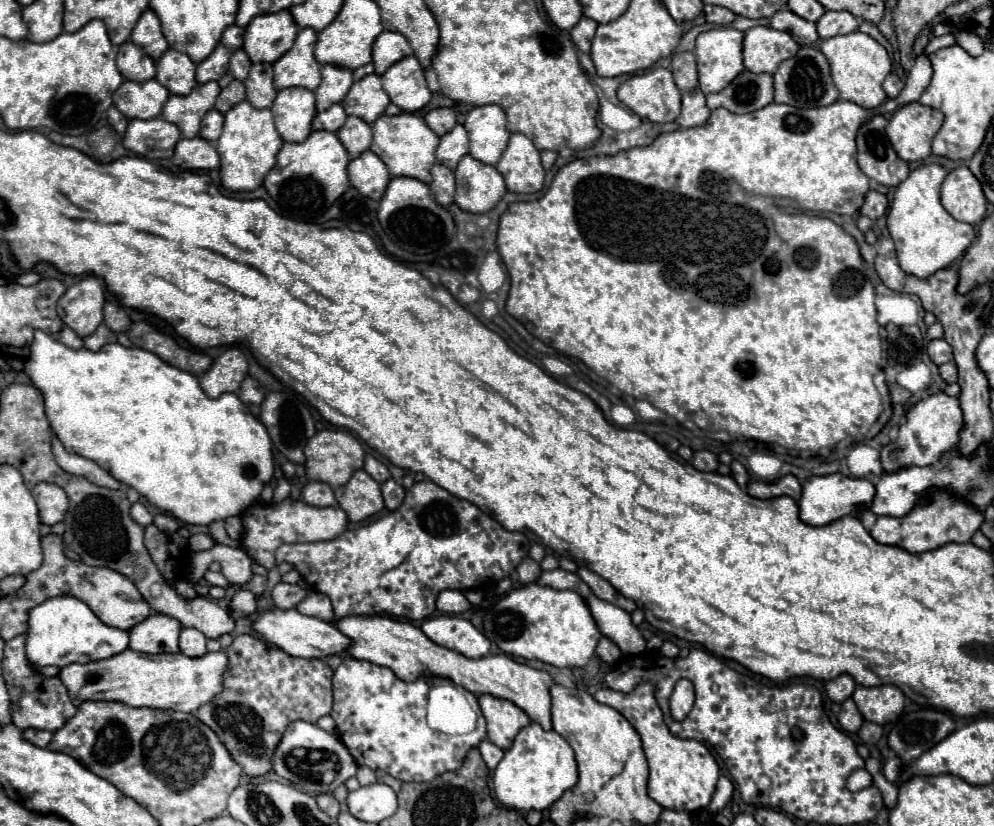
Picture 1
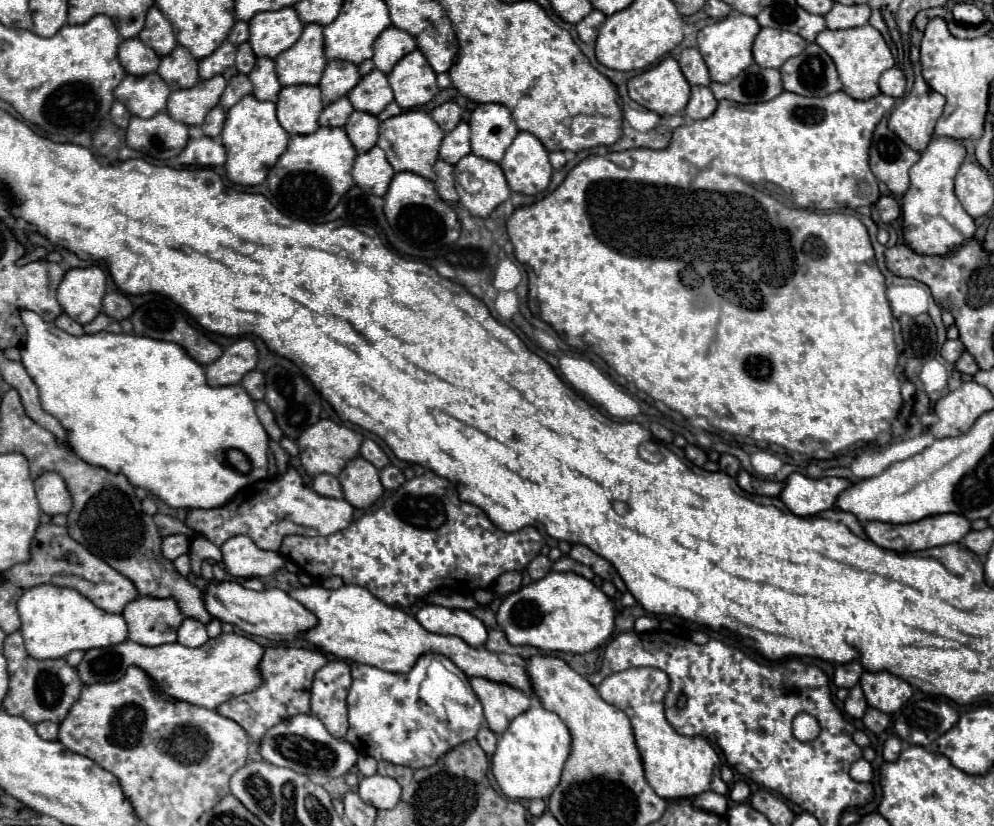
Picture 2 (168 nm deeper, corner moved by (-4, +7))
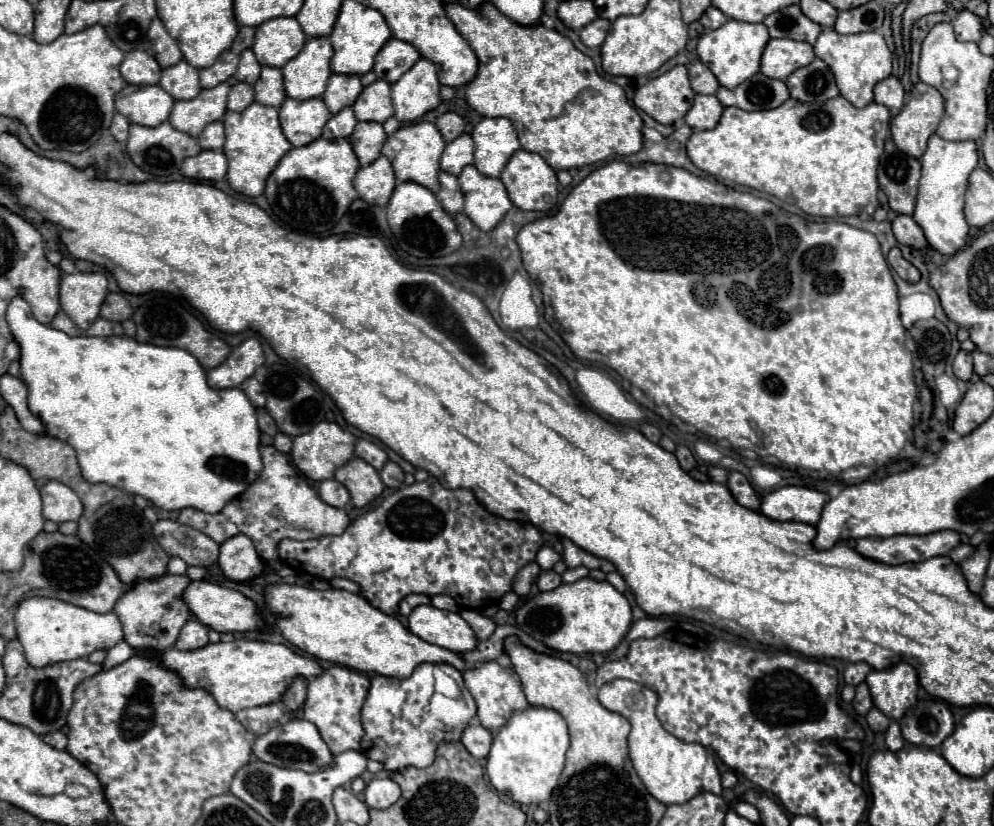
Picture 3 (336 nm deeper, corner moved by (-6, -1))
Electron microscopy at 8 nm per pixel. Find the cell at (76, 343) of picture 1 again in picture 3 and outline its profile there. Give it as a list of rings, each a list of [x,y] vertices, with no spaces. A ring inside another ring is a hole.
[[[60,310],[56,316],[54,316],[54,320],[50,322],[50,326],[52,328],[56,328],[56,330],[62,330],[62,332],[66,332],[66,334],[70,334],[70,336],[80,336],[82,332],[74,326],[74,322]]]

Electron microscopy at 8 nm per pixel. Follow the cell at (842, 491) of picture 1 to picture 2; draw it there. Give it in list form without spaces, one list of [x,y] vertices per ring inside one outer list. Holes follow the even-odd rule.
[[[790,474],[786,486],[780,492],[780,500],[796,516],[812,516],[834,508],[840,490],[852,486],[848,478],[808,478],[804,474]]]

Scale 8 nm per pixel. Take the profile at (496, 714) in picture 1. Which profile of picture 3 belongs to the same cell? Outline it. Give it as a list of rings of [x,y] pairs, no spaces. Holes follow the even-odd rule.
[[[494,660],[466,670],[464,672],[464,682],[466,682],[466,688],[470,690],[472,698],[476,700],[480,724],[484,728],[488,728],[492,734],[496,734],[506,724],[506,718],[510,718],[510,714],[514,710],[524,710],[528,706],[528,700],[526,700],[524,692],[522,692],[520,682],[510,674],[508,668],[500,666]]]

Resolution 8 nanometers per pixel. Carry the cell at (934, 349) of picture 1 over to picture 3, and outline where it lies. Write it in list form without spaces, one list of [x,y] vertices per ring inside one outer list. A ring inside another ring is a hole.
[[[960,350],[958,356],[956,356],[956,360],[954,360],[954,364],[952,364],[952,370],[954,370],[956,378],[968,382],[970,376],[972,376],[972,372],[974,372],[974,370],[972,370],[972,354]]]

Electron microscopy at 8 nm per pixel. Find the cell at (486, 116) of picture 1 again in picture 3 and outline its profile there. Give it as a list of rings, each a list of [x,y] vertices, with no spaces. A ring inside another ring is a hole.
[[[482,118],[472,132],[474,138],[474,166],[478,168],[480,174],[488,176],[488,178],[498,178],[500,172],[504,170],[506,162],[510,160],[510,156],[520,150],[520,142],[518,142],[518,134],[512,126],[512,122],[508,118]]]

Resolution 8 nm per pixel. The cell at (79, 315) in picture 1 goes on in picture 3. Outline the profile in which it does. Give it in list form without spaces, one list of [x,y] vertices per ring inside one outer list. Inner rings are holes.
[[[100,272],[62,274],[60,308],[80,330],[86,330],[98,318],[106,292],[108,280]]]

